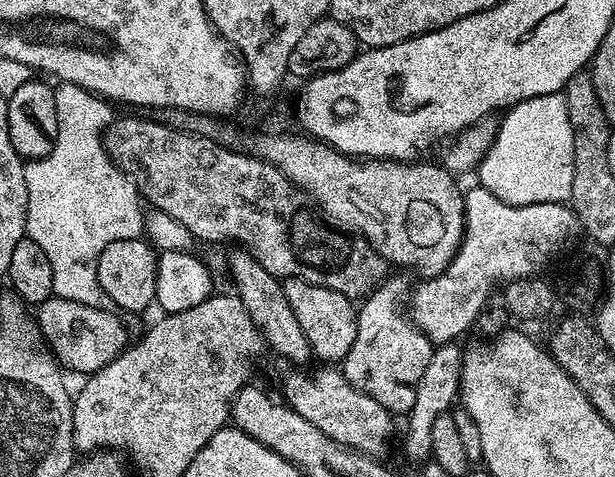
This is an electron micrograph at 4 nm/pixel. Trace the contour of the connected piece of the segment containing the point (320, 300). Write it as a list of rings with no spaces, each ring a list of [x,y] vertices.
[[[294,276],[284,281],[283,287],[287,294],[287,302],[291,302],[291,310],[295,310],[295,318],[299,318],[299,326],[303,326],[303,334],[307,334],[314,357],[329,366],[345,360],[347,350],[351,350],[351,345],[355,343],[357,308],[354,301],[339,294],[339,290],[315,286],[303,278]]]

